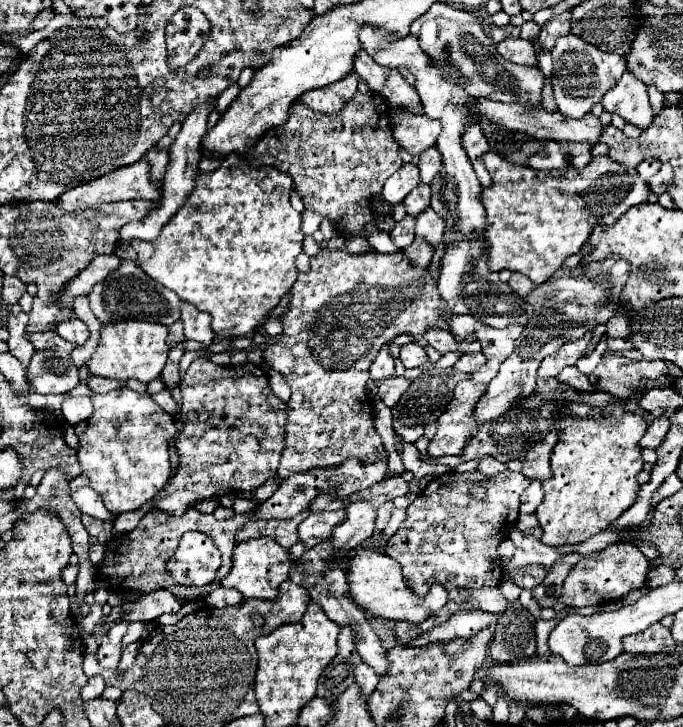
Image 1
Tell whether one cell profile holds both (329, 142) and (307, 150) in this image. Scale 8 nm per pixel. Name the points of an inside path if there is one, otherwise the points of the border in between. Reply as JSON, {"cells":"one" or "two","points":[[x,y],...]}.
{"cells":"one","points":[[315,141]]}

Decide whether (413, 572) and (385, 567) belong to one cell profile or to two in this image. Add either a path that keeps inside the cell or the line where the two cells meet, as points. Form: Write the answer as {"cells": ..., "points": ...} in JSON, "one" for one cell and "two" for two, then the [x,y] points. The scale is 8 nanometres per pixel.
{"cells":"two","points":[[384,553],[400,563],[405,582],[416,595],[424,598],[434,583],[440,582],[444,584],[447,589],[447,603],[442,609]]}

